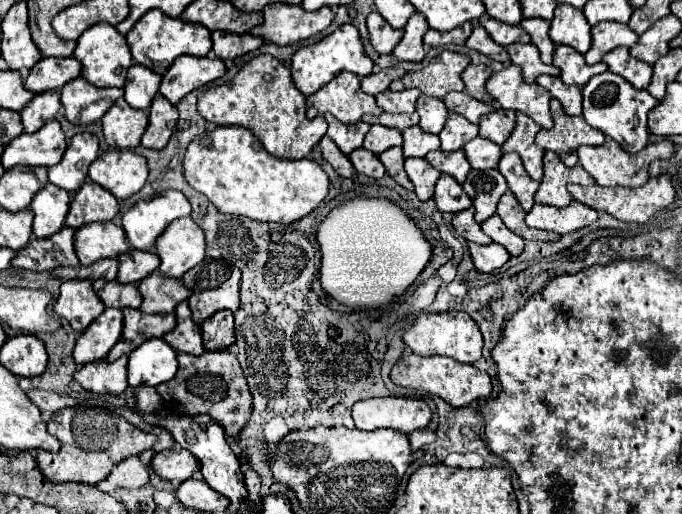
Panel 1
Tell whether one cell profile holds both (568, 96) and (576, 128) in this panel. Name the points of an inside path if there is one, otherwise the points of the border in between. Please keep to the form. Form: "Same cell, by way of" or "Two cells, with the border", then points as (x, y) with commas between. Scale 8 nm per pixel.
Two cells, with the border (552, 98), (556, 98), (557, 100), (559, 100), (561, 106), (563, 107), (563, 110), (565, 111), (565, 114), (568, 114), (569, 116), (582, 115)

